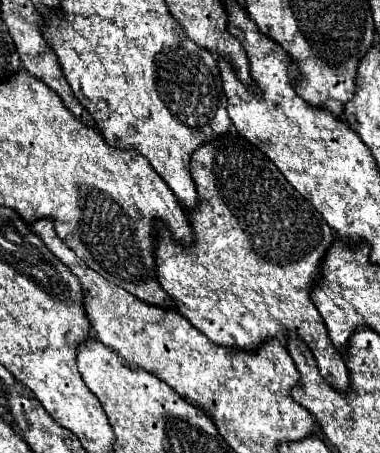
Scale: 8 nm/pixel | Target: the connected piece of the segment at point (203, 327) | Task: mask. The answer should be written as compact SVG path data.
M220 136L198 148L192 158L192 178L198 190L198 206L188 212L194 230L192 248L174 244L166 232L158 240L158 280L184 314L214 344L236 350L256 350L270 338L296 334L314 354L322 378L340 394L348 392L350 372L340 352L328 338L326 324L314 306L310 292L322 274L322 260L334 242L334 232L318 210L302 198L282 172L250 142Z

